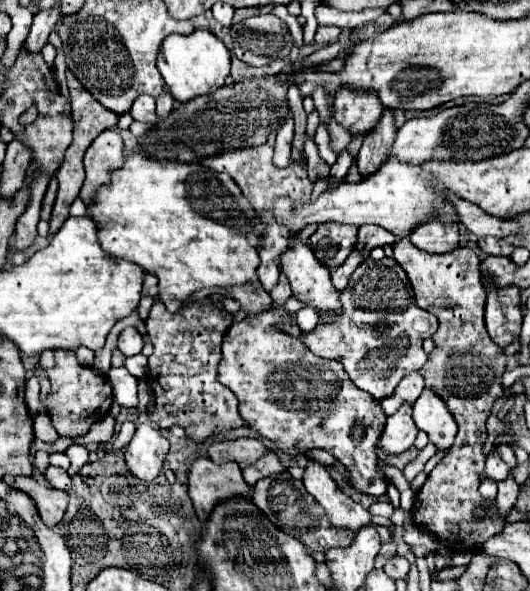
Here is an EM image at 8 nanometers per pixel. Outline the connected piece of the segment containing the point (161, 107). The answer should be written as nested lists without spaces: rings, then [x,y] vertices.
[[[160,95],[160,97],[156,97],[156,113],[158,113],[160,119],[164,119],[164,117],[170,115],[172,103],[174,103],[174,99],[172,99],[170,95]]]

